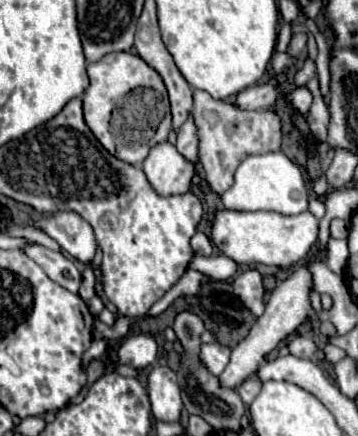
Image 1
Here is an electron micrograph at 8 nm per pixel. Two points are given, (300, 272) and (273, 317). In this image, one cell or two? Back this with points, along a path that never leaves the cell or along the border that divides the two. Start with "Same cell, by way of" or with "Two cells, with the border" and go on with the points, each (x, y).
Same cell, by way of (288, 296)

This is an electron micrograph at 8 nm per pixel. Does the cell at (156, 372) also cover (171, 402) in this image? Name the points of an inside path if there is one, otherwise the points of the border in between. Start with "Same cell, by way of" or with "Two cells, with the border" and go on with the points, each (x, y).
Same cell, by way of (160, 399)

